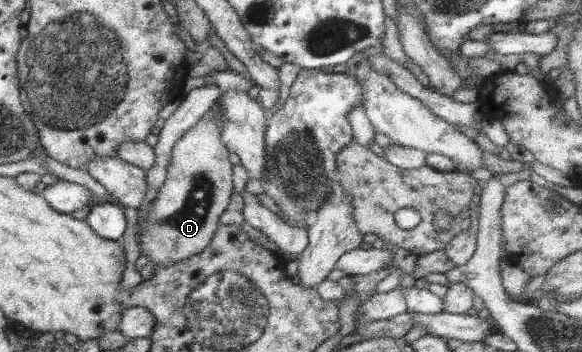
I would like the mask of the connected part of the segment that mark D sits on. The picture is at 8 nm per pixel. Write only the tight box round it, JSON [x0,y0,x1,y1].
[137,104,233,267]

